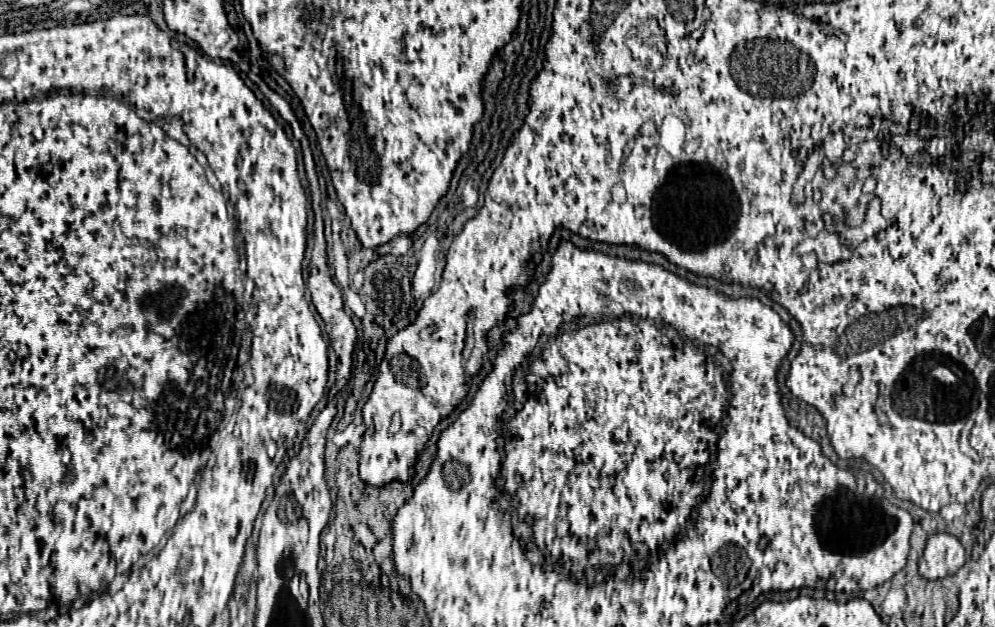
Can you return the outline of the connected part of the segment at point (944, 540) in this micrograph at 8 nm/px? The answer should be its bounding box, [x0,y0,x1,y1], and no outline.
[919,532,965,580]

